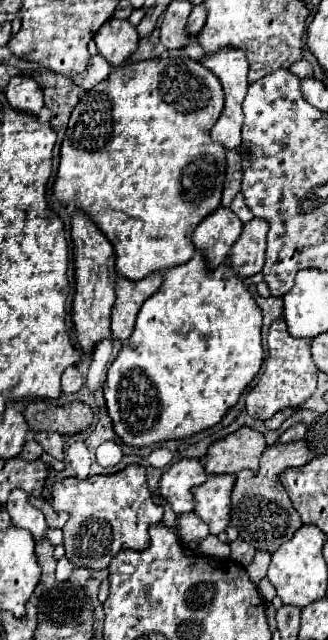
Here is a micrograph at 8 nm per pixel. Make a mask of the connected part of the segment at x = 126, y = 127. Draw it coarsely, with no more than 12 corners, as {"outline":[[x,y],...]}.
{"outline":[[111,71],[53,185],[121,277],[187,263],[221,203],[217,77]]}

